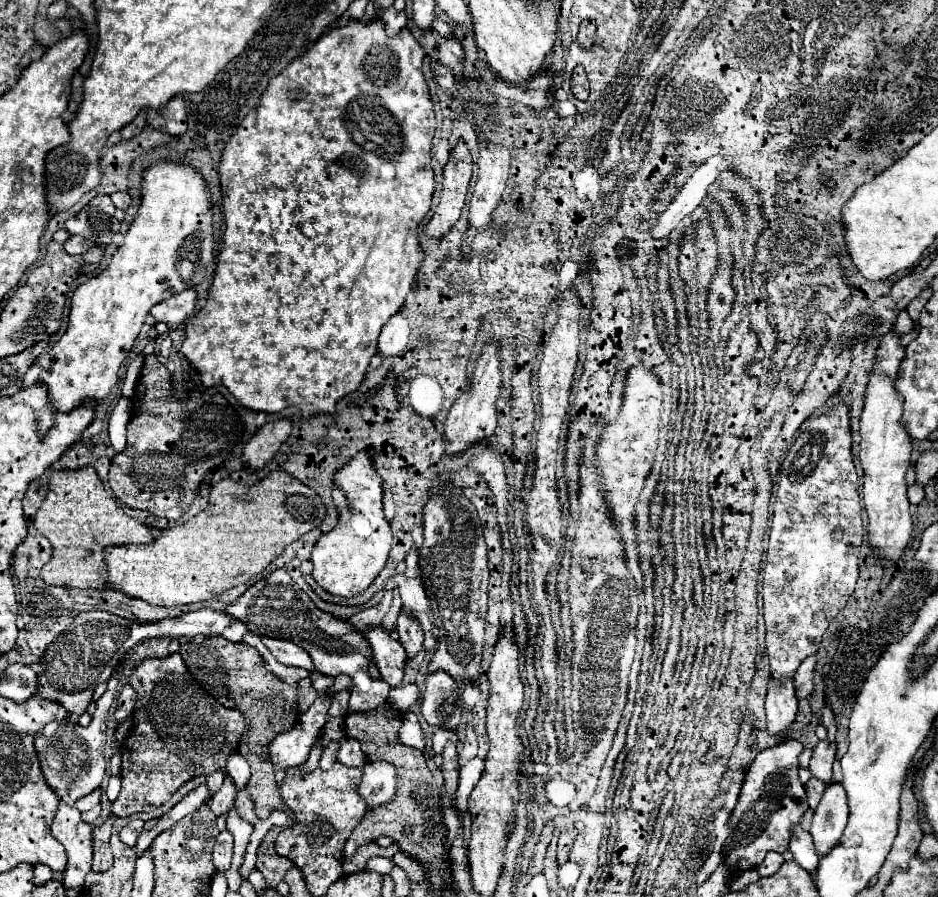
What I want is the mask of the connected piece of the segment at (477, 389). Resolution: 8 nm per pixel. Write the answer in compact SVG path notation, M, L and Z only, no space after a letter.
M488 344L478 358L478 364L474 368L474 378L470 388L456 400L452 406L446 422L444 422L444 440L446 440L446 452L448 456L462 454L466 448L490 438L496 430L496 418L498 412L494 408L494 402L498 398L498 390L502 386L502 376L500 376L500 360L498 360L498 348L494 344Z

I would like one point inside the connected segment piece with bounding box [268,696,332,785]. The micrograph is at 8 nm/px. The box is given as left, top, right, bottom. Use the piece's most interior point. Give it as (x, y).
(290, 749)

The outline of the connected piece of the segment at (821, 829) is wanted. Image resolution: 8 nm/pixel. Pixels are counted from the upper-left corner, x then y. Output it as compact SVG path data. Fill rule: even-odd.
M828 784L826 792L814 812L810 834L814 838L814 848L820 858L824 858L842 838L842 830L848 820L848 802L842 784Z

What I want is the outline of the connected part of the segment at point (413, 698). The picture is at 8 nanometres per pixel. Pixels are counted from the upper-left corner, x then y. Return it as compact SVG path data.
M408 684L408 686L392 688L388 702L390 702L394 708L412 708L412 706L416 706L418 698L420 698L418 686L416 686L416 684Z

